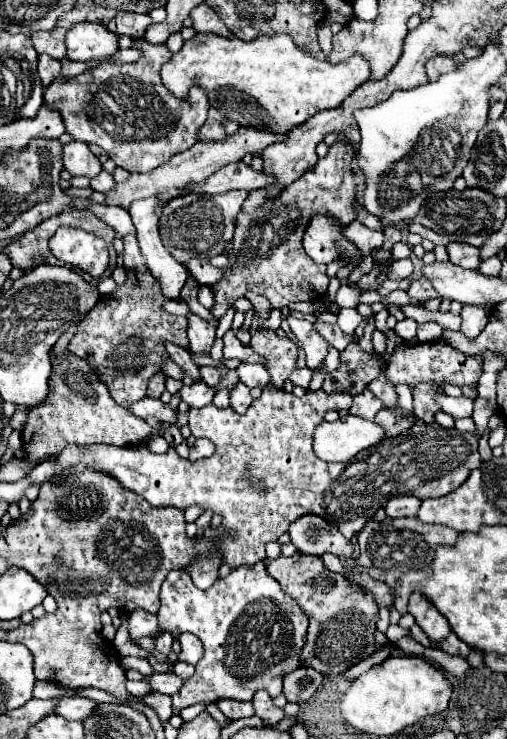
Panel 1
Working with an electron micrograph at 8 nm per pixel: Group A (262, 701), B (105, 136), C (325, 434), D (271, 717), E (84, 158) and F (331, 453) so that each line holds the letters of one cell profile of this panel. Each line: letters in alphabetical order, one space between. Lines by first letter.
A D
B
C F
E

